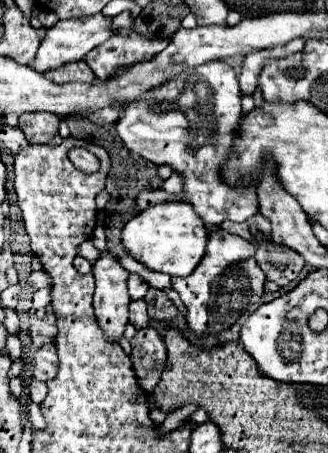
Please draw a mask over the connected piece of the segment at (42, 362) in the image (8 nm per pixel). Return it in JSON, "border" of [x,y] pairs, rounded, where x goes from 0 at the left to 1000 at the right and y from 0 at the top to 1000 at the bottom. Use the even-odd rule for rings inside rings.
{"border":[[[128,762],[104,784],[104,832],[146,841],[177,828],[177,784],[165,762]]]}

